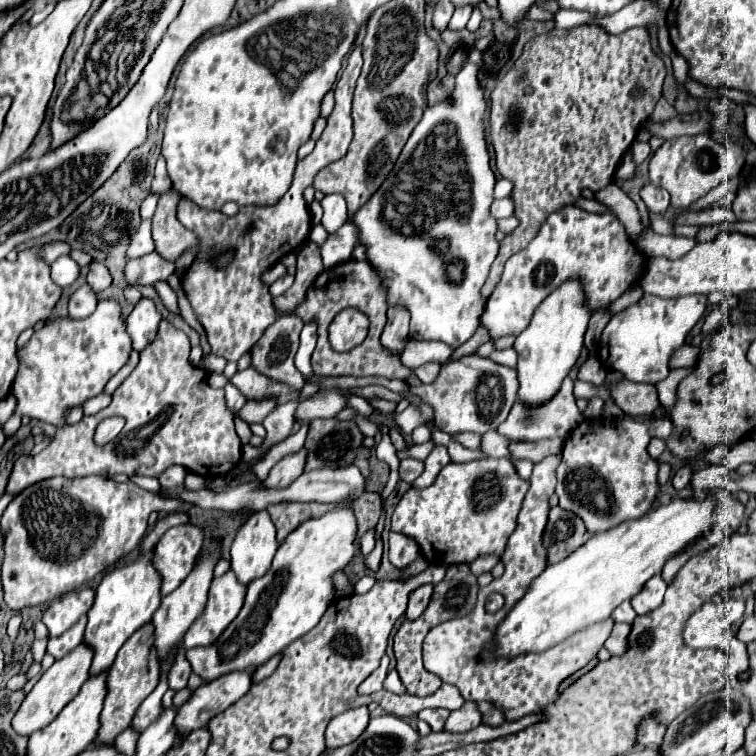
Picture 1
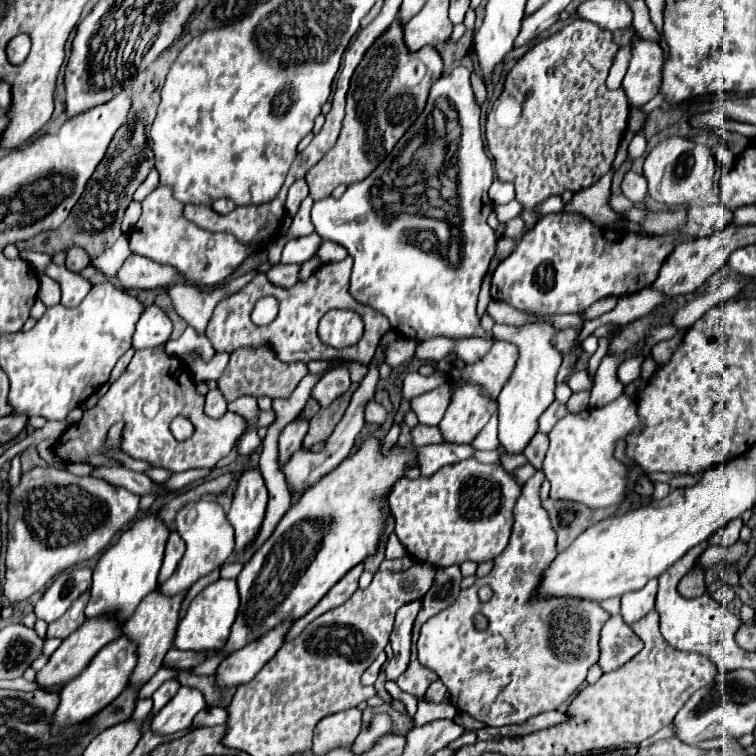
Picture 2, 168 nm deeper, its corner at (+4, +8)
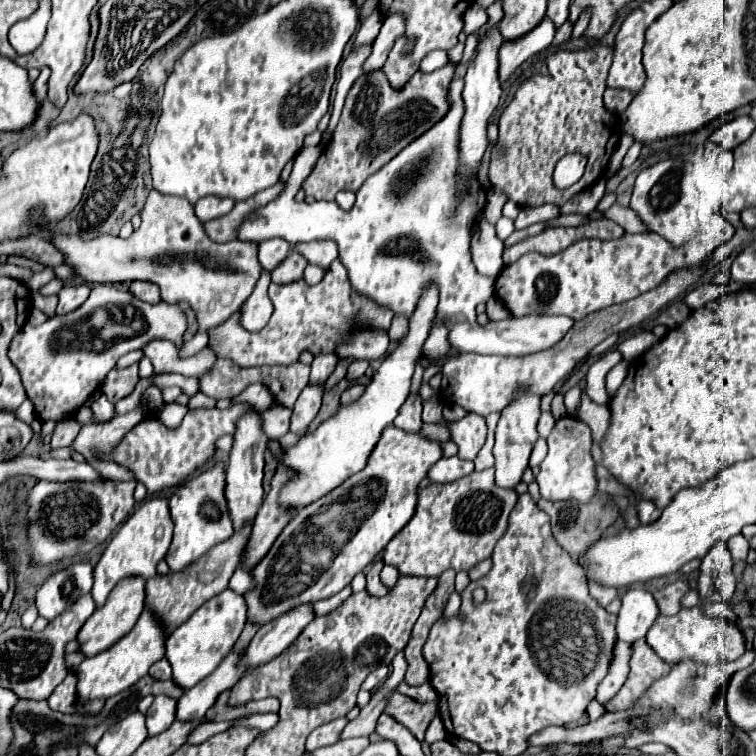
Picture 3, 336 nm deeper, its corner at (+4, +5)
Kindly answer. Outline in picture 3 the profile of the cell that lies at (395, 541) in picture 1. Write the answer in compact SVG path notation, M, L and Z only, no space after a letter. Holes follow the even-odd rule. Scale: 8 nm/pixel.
M385 565L383 571L381 571L381 581L387 583L389 587L393 587L393 585L397 583L397 579L399 579L399 571L397 571L397 567L393 567L393 565Z

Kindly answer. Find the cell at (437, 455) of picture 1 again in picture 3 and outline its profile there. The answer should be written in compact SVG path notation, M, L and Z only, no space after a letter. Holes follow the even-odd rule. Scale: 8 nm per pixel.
M441 457L427 473L427 477L435 483L449 483L459 477L465 477L467 473L473 471L473 461L465 461L455 457Z

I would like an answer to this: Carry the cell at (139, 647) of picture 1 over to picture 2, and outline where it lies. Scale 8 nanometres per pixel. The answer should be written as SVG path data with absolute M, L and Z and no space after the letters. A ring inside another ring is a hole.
M153 590L153 594L149 594L149 598L145 598L145 602L141 602L141 606L137 606L137 610L133 612L133 618L129 618L129 622L125 622L123 634L127 638L133 638L139 644L139 650L137 650L139 662L131 674L129 684L149 682L149 678L163 666L163 656L173 646L175 628L179 624L179 612L181 612L181 604L183 604L185 596L187 596L187 590L185 590L185 594L175 594L175 596L157 594L157 590Z

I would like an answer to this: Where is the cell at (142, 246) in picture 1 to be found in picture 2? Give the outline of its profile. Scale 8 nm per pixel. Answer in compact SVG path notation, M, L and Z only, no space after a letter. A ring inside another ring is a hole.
M121 236L121 238L113 244L113 248L105 250L105 252L99 254L99 256L89 256L89 260L91 260L91 266L93 266L97 272L101 272L103 276L115 276L117 270L119 270L119 266L125 262L125 258L127 258L129 254L131 254L131 252L129 252L129 240L127 240L125 236Z

